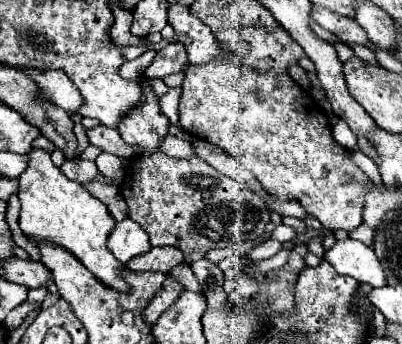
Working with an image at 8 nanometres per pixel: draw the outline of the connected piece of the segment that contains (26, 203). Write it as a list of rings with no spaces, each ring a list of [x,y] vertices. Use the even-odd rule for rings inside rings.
[[[32,149],[28,155],[28,167],[24,175],[20,175],[20,191],[18,197],[22,201],[20,211],[20,229],[24,235],[34,239],[46,239],[60,247],[66,247],[76,255],[102,283],[126,291],[128,283],[116,273],[116,269],[124,267],[106,247],[106,237],[114,227],[114,217],[108,213],[106,205],[92,197],[80,183],[70,181],[60,167],[56,167],[50,159],[50,153],[44,149]]]

